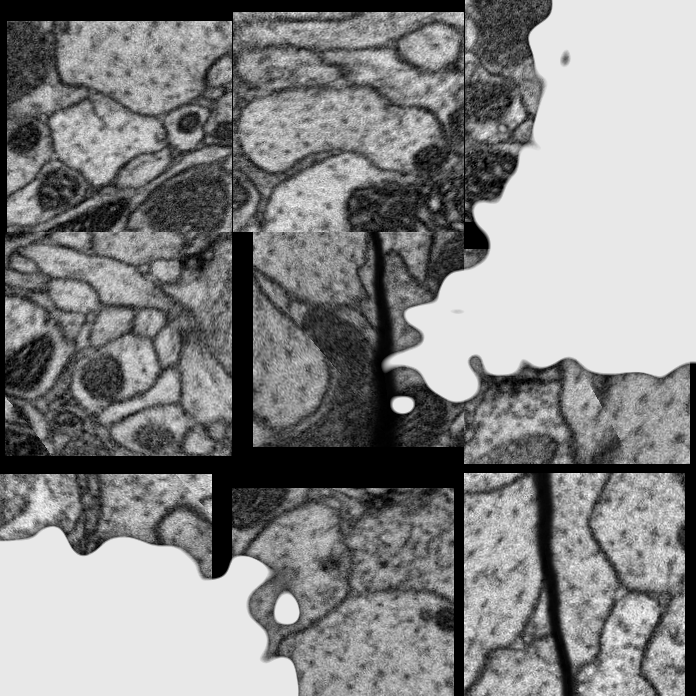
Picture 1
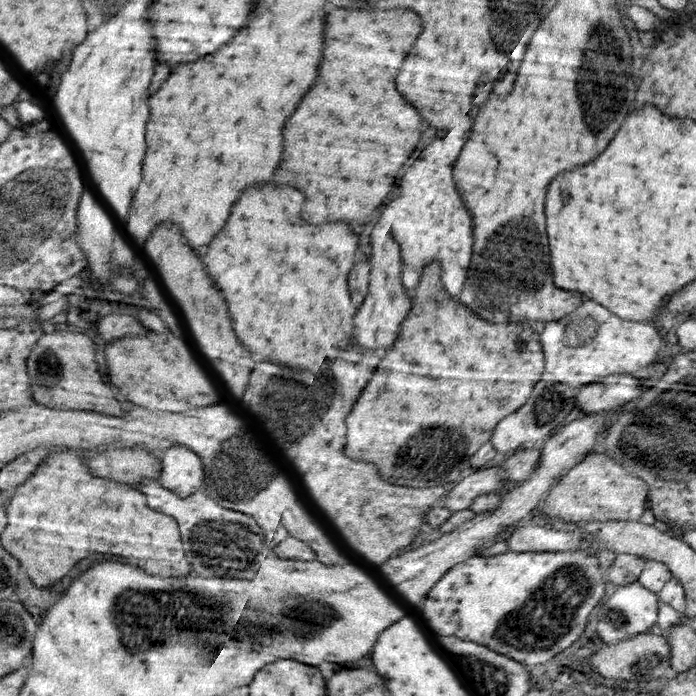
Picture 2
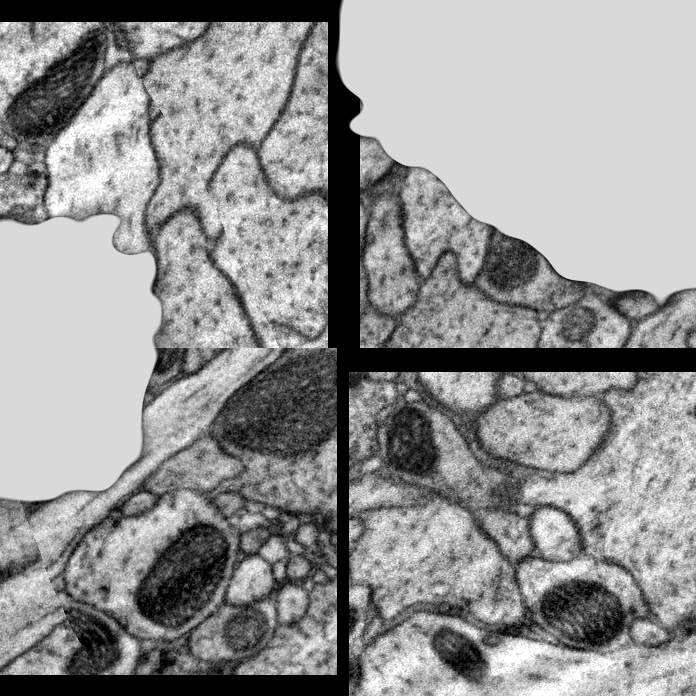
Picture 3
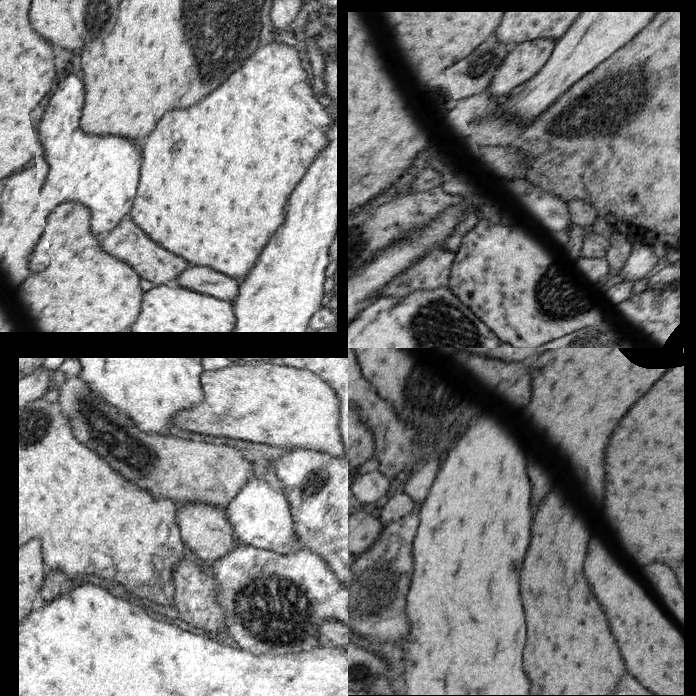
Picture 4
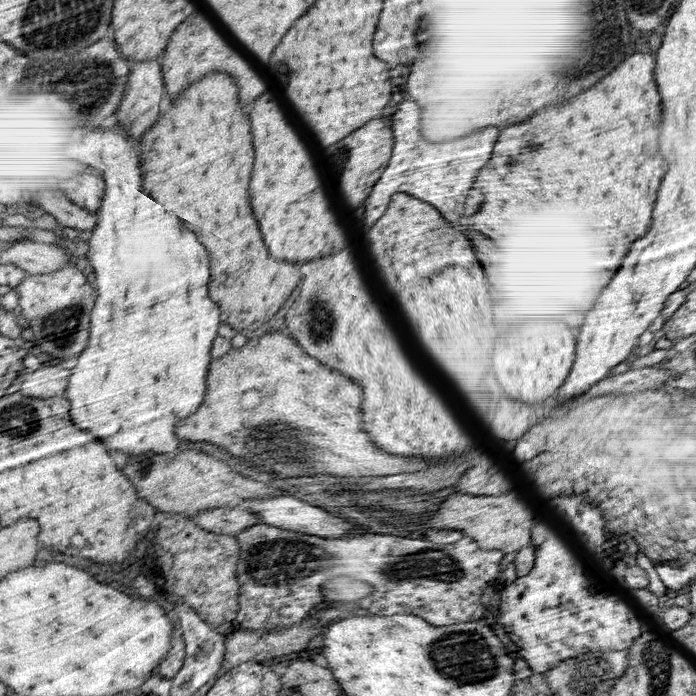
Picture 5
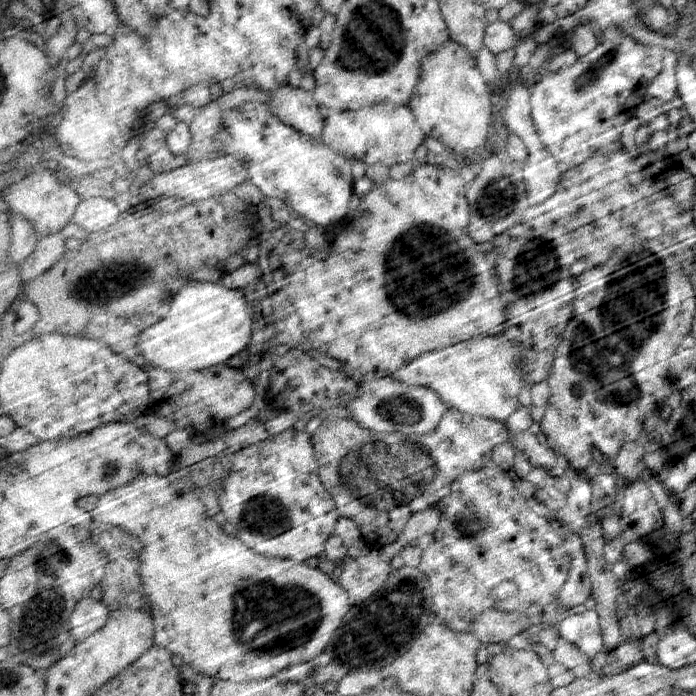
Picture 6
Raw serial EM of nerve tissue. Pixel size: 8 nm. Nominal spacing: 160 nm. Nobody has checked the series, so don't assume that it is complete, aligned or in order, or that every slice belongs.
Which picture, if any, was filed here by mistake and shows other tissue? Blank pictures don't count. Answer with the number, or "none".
6

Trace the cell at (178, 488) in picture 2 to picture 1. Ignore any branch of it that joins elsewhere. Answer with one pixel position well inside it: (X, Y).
(435, 47)

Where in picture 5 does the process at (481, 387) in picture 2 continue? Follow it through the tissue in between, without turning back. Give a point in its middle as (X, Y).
(414, 269)

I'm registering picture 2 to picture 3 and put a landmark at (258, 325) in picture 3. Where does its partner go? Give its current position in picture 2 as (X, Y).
(250, 309)

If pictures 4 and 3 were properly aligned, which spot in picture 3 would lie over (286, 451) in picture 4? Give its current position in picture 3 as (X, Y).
(593, 486)

